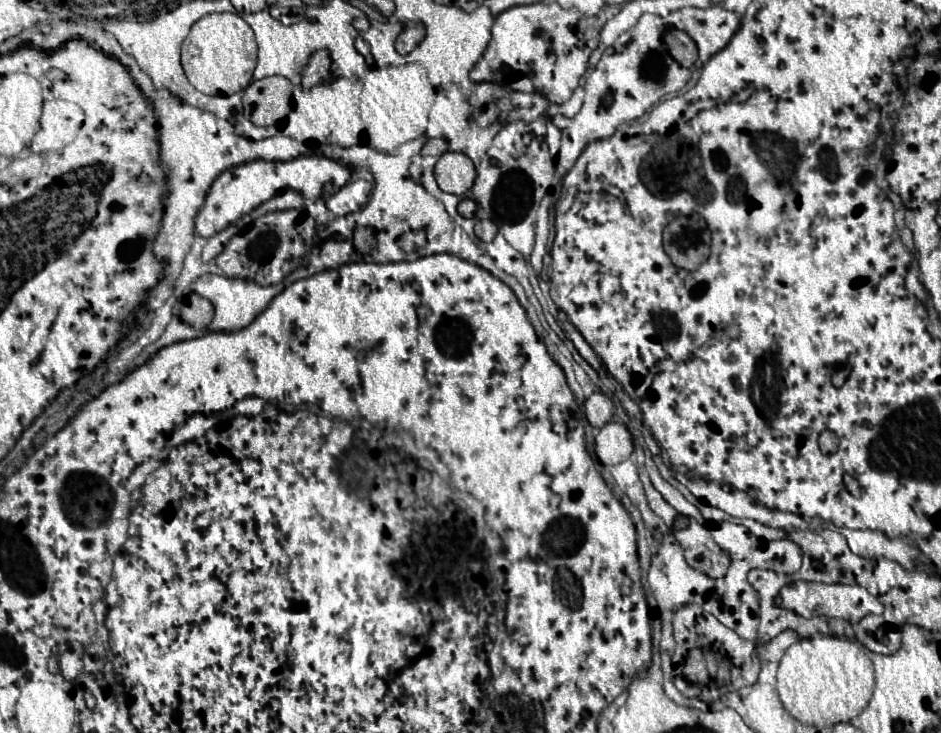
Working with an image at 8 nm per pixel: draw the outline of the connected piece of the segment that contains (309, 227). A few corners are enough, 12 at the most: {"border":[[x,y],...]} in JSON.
{"border":[[305,210],[269,212],[215,264],[227,278],[279,284],[317,236]]}

